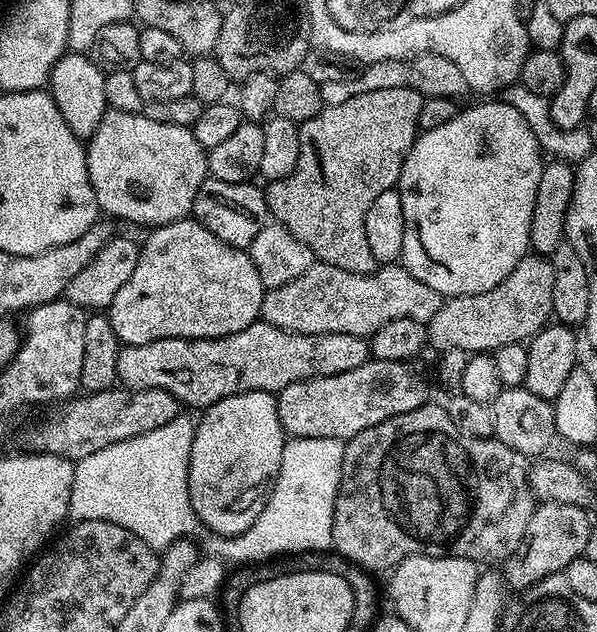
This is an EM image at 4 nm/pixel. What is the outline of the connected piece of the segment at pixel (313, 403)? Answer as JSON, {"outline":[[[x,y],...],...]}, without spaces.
{"outline":[[[369,358],[362,366],[346,374],[319,376],[286,386],[276,396],[278,418],[285,433],[292,438],[334,438],[346,442],[378,422],[406,414],[429,399],[428,384],[411,363],[386,362]]]}

